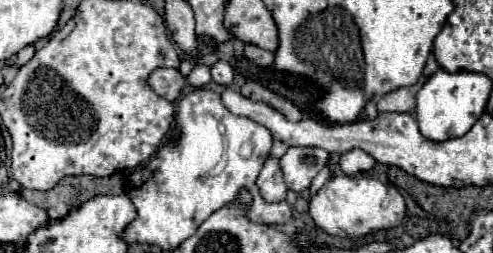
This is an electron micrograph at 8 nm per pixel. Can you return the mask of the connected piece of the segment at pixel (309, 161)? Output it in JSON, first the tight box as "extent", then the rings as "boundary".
{"extent":[280,148,328,192],"boundary":[[[288,148],[280,158],[280,170],[286,186],[294,192],[304,192],[312,178],[326,164],[328,152],[322,148]]]}

